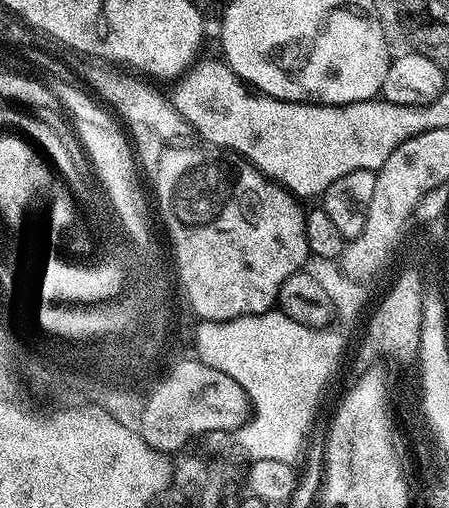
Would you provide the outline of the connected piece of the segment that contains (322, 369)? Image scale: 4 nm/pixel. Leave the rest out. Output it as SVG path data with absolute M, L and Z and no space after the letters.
M270 311L236 317L230 321L205 321L205 329L201 329L201 333L192 333L191 345L197 348L196 360L235 379L248 395L250 416L235 431L235 443L246 458L257 455L293 459L295 454L304 451L311 427L317 419L315 415L321 392L324 391L329 376L336 371L341 348L345 345L344 339L331 330L329 327L312 329L303 323L295 323L295 319L280 311Z

